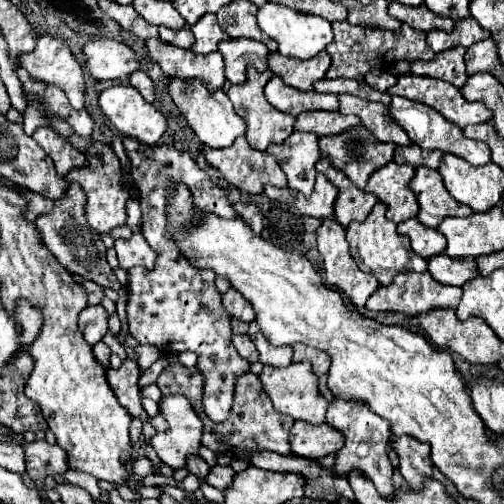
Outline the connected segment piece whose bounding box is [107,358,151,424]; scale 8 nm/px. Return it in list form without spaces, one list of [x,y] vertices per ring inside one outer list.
[[[127,358],[127,360],[123,360],[123,364],[119,368],[109,368],[107,382],[109,382],[111,390],[115,392],[115,398],[119,400],[119,404],[123,404],[133,418],[141,420],[143,424],[151,420],[141,406],[141,396],[139,396],[139,386],[137,386],[139,366],[133,360]]]

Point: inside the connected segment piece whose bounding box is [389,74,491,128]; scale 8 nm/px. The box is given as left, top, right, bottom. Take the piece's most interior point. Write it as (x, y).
(447, 99)

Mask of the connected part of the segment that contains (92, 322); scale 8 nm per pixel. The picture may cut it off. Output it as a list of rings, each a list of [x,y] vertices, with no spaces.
[[[87,306],[81,312],[81,328],[87,338],[87,342],[93,346],[107,334],[107,312],[105,308],[99,306]]]

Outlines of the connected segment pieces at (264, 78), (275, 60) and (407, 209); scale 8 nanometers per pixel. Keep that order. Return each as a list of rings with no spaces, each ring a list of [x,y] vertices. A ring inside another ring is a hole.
[[[253,66],[247,68],[247,80],[243,84],[233,84],[227,88],[227,96],[229,100],[233,102],[235,106],[235,112],[247,122],[247,142],[255,148],[255,150],[265,150],[269,144],[281,144],[291,132],[293,132],[293,122],[295,122],[295,116],[291,114],[285,114],[285,112],[279,112],[275,110],[263,96],[263,88],[265,88],[265,82],[269,82],[269,78],[273,76],[271,70],[265,70],[265,72],[259,72],[255,70]]]
[[[273,52],[267,56],[267,66],[271,66],[271,70],[279,74],[283,82],[287,82],[287,86],[293,86],[297,90],[313,90],[313,82],[325,78],[331,60],[327,52],[319,52],[311,60],[287,58],[279,52]]]
[[[389,162],[387,166],[371,174],[371,178],[367,180],[365,190],[375,194],[379,202],[387,204],[385,216],[395,224],[413,218],[419,210],[419,204],[415,202],[415,196],[409,190],[413,174],[415,174],[413,166]]]

